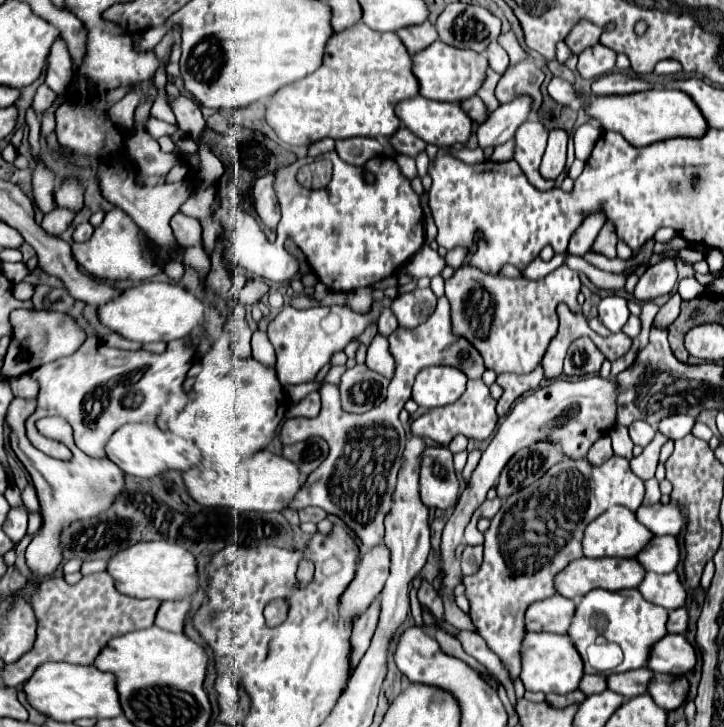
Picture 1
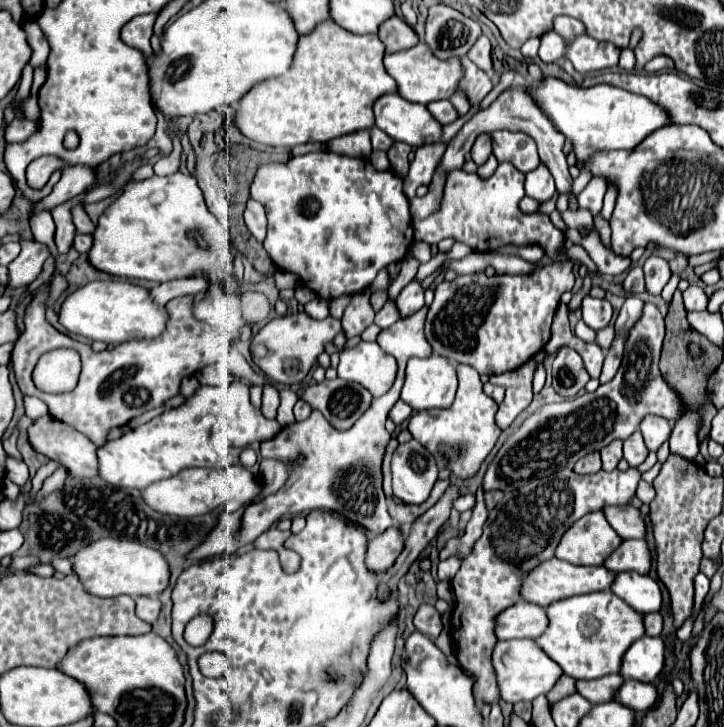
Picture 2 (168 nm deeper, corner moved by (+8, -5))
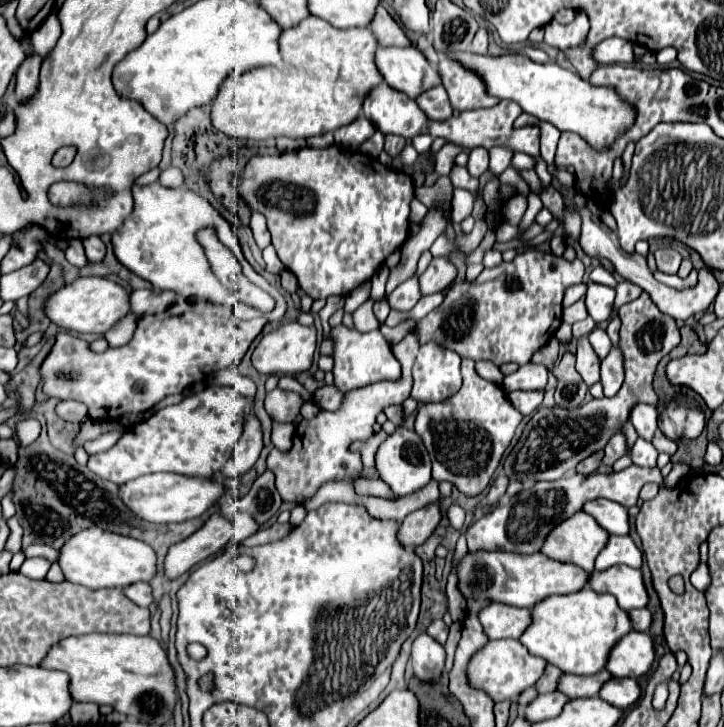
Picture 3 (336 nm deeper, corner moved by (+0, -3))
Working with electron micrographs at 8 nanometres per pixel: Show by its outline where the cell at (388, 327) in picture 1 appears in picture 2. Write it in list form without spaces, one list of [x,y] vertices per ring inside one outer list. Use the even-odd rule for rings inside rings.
[[[389,299],[389,301],[381,307],[381,311],[375,315],[375,323],[377,323],[381,329],[387,329],[389,325],[393,325],[393,323],[399,321],[399,319],[401,319],[401,315],[399,315],[399,309],[397,309],[397,305],[395,305],[393,299]]]

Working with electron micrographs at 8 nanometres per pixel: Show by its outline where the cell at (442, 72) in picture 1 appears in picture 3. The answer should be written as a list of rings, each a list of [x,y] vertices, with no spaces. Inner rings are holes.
[[[379,47],[375,61],[387,85],[415,99],[423,91],[441,85],[439,71],[417,47]]]

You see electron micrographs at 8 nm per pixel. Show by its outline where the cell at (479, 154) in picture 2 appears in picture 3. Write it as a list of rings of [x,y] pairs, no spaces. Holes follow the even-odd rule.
[[[475,147],[469,153],[469,163],[467,169],[473,177],[479,177],[485,169],[489,167],[489,151],[485,147]]]

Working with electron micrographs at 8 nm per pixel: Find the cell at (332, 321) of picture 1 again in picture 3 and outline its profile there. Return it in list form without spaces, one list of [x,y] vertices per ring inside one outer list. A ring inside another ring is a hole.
[[[297,321],[285,323],[279,329],[261,337],[259,345],[253,351],[253,367],[265,375],[299,375],[313,365],[313,353],[317,351],[317,329],[305,327]]]

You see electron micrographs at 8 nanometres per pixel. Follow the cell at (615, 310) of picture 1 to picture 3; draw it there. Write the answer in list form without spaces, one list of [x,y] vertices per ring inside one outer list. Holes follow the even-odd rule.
[[[589,283],[587,285],[587,295],[585,295],[585,305],[589,315],[597,321],[609,321],[613,315],[613,301],[615,301],[615,289],[605,287],[605,285],[597,285],[597,283]]]

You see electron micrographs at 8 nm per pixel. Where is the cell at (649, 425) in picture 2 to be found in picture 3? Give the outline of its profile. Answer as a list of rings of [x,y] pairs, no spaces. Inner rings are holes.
[[[635,405],[631,409],[631,423],[635,427],[635,431],[639,433],[639,437],[643,437],[645,441],[651,441],[655,431],[659,429],[659,413],[655,407],[651,405]]]

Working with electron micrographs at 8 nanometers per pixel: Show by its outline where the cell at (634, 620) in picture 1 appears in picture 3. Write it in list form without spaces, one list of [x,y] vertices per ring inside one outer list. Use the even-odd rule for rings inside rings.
[[[585,587],[577,593],[551,595],[533,607],[533,623],[519,639],[533,655],[557,665],[563,673],[595,675],[607,665],[611,647],[631,631],[629,613],[615,603],[613,595],[597,593]]]

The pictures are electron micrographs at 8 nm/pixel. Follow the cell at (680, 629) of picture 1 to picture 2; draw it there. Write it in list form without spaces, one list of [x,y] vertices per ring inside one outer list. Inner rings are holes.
[[[645,613],[643,615],[643,623],[645,623],[645,635],[659,635],[663,629],[663,619],[659,613]]]

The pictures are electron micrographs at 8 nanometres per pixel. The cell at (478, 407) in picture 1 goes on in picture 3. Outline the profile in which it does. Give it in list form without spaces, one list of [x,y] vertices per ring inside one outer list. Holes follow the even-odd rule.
[[[463,359],[461,373],[463,387],[447,403],[425,403],[419,407],[415,431],[431,455],[433,479],[451,481],[465,495],[477,495],[489,485],[523,415],[511,407],[501,385],[477,375],[475,361]]]

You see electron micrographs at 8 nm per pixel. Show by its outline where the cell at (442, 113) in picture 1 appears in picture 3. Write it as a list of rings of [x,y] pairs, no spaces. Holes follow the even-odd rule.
[[[387,83],[377,85],[367,95],[363,103],[363,115],[385,135],[393,133],[405,139],[413,139],[427,133],[427,115],[419,111],[419,105],[413,99],[401,91],[395,91]]]

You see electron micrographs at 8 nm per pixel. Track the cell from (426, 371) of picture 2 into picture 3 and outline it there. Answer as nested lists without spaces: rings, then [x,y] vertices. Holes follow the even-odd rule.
[[[437,343],[421,345],[413,365],[411,397],[419,403],[441,403],[461,387],[461,357]]]

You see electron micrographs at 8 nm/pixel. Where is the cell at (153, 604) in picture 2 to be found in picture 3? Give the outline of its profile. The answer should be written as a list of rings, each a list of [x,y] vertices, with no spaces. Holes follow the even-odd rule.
[[[133,583],[133,585],[125,587],[123,593],[125,593],[133,603],[137,603],[139,607],[151,607],[151,603],[153,603],[151,585],[147,585],[147,583]]]

